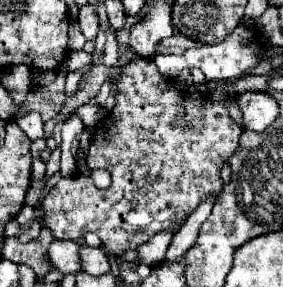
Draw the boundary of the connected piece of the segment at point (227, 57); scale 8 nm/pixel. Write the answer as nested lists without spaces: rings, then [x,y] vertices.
[[[239,24],[239,26],[237,26],[223,42],[219,42],[219,44],[193,48],[193,50],[187,50],[185,54],[181,54],[181,56],[163,56],[163,54],[157,54],[157,56],[155,56],[155,64],[157,64],[157,70],[159,70],[165,78],[177,76],[179,70],[183,70],[183,68],[201,68],[203,74],[205,74],[205,80],[219,82],[219,80],[229,80],[229,78],[241,76],[241,74],[245,74],[247,70],[251,70],[253,66],[257,66],[259,60],[261,60],[261,52],[263,52],[263,44],[253,38],[253,30],[249,30],[249,28],[245,28],[243,24]]]

